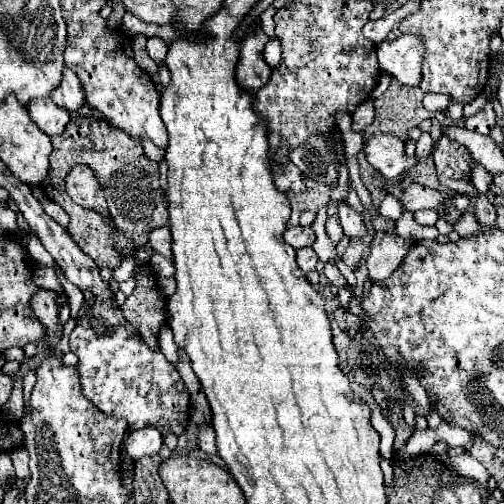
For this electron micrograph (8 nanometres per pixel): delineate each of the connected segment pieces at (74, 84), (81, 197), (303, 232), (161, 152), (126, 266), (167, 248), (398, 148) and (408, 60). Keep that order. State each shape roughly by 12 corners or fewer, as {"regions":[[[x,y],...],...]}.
{"regions":[[[65,69],[59,89],[51,99],[79,111],[85,93],[75,71]],[[89,165],[67,175],[67,195],[107,213],[103,187]],[[287,227],[285,243],[293,249],[313,245],[315,233],[309,227]],[[151,141],[143,143],[147,159],[161,163],[165,149],[155,147]],[[130,258],[122,261],[113,270],[117,282],[132,277],[136,264],[130,264]],[[169,227],[151,231],[149,243],[167,259],[171,255]],[[375,133],[367,161],[387,179],[415,165],[395,135]],[[401,35],[377,45],[383,71],[419,85],[425,41]]]}

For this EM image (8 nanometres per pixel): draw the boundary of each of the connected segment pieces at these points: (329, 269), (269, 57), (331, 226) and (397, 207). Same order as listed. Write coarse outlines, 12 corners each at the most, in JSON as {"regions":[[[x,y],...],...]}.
{"regions":[[[325,265],[325,277],[337,289],[349,287],[335,265]],[[277,38],[265,45],[263,56],[272,69],[281,61],[281,45]],[[337,217],[327,219],[327,235],[333,245],[341,241],[341,229]],[[387,193],[379,205],[379,213],[397,221],[401,203],[395,195]]]}

